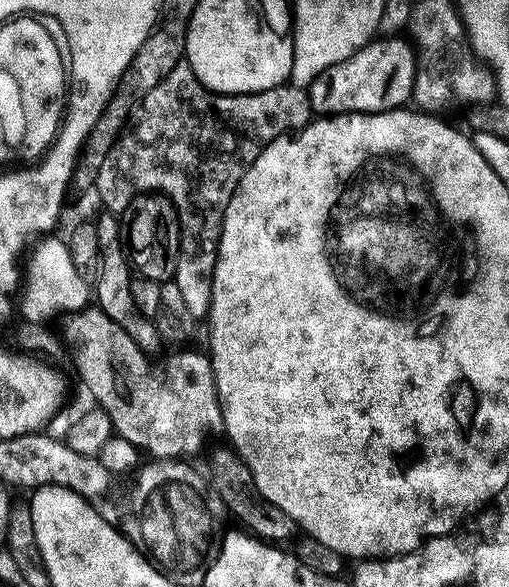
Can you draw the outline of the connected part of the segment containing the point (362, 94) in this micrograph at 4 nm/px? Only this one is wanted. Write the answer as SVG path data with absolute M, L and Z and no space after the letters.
M372 39L360 52L345 58L345 62L329 66L329 70L322 72L309 85L312 113L338 116L340 112L392 112L394 108L404 107L415 91L417 71L416 49L404 40Z

